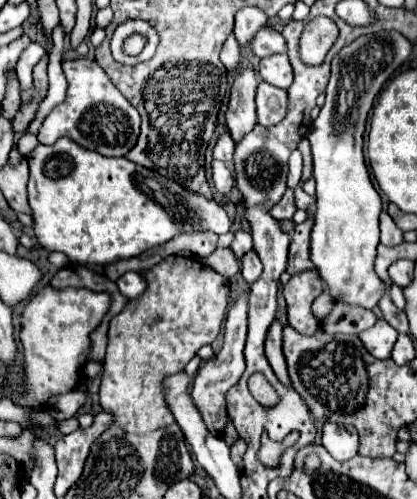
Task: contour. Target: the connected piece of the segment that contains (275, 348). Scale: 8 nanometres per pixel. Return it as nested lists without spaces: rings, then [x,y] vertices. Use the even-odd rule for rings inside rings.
[[[278,319],[270,325],[270,329],[268,329],[268,333],[266,333],[264,353],[266,353],[266,357],[268,357],[270,367],[274,369],[276,377],[278,377],[282,383],[290,385],[290,379],[288,379],[288,375],[286,375],[286,361],[284,361],[284,355],[282,355],[282,323],[280,323]]]

